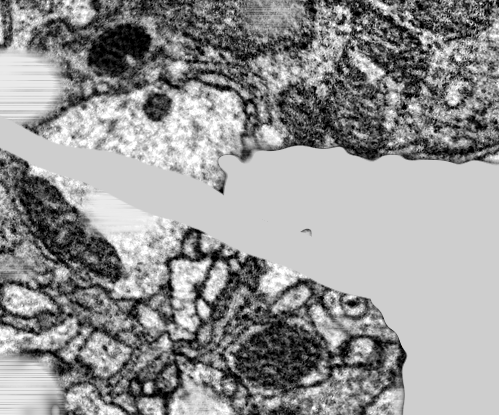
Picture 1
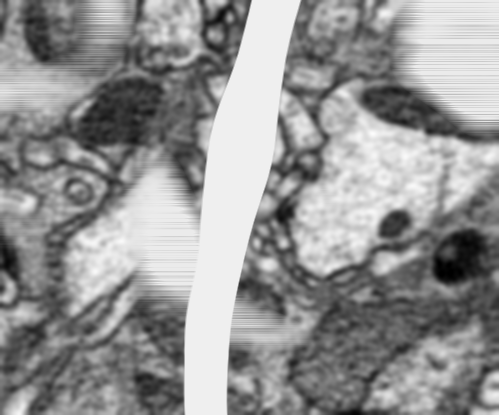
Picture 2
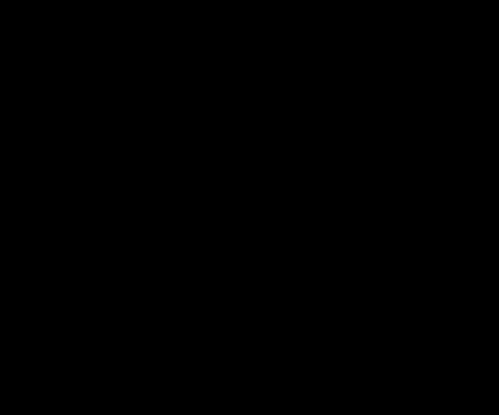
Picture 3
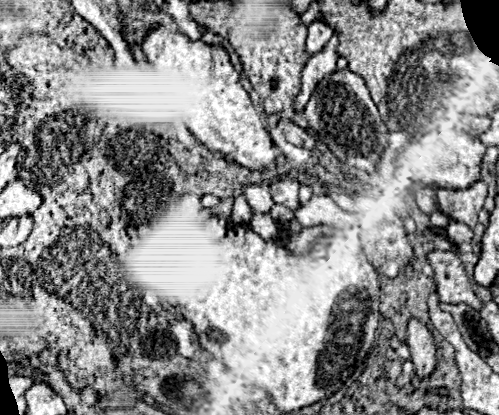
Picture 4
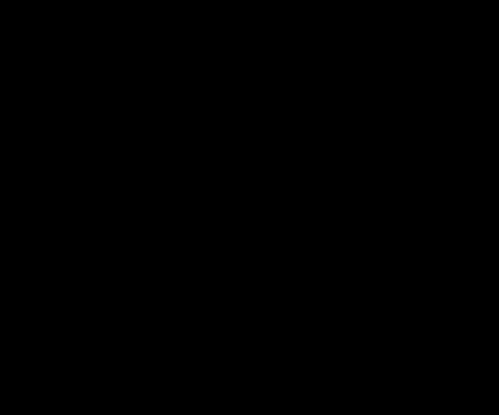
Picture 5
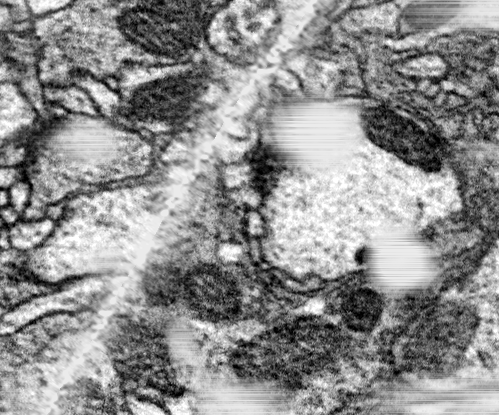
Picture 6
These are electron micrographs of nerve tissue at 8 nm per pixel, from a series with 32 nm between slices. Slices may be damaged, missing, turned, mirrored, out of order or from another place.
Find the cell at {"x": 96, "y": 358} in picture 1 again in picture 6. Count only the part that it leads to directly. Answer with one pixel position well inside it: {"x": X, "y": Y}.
{"x": 385, "y": 17}

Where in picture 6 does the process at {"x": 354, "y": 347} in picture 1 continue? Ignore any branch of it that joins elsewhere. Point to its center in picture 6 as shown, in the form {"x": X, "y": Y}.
{"x": 71, "y": 98}

